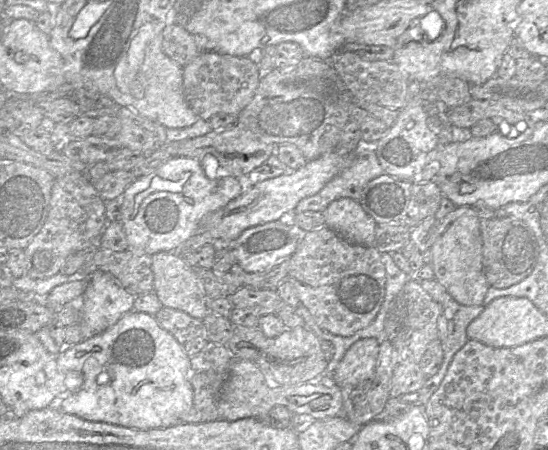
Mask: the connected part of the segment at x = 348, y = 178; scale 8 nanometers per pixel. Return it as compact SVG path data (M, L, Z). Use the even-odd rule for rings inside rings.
M361 138L353 164L332 178L317 194L303 198L295 212L323 212L332 201L344 197L359 202L365 186L383 173L376 155L376 143L367 143Z

